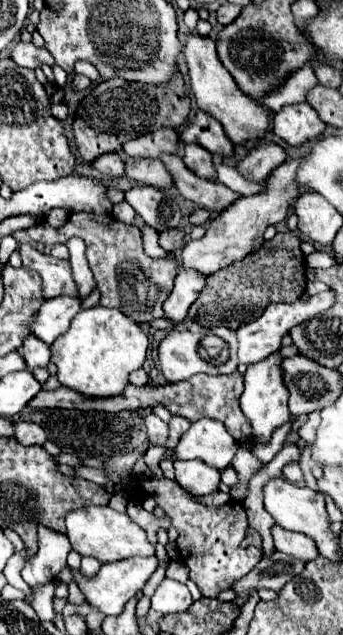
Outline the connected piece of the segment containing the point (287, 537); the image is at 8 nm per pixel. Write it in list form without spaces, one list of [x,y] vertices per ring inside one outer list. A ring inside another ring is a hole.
[[[277,524],[271,528],[271,534],[273,534],[277,552],[285,552],[285,554],[289,554],[293,558],[301,558],[305,562],[319,556],[317,548],[313,546],[313,540],[309,540],[309,536],[303,536],[299,532],[291,532],[291,530],[283,530]]]

